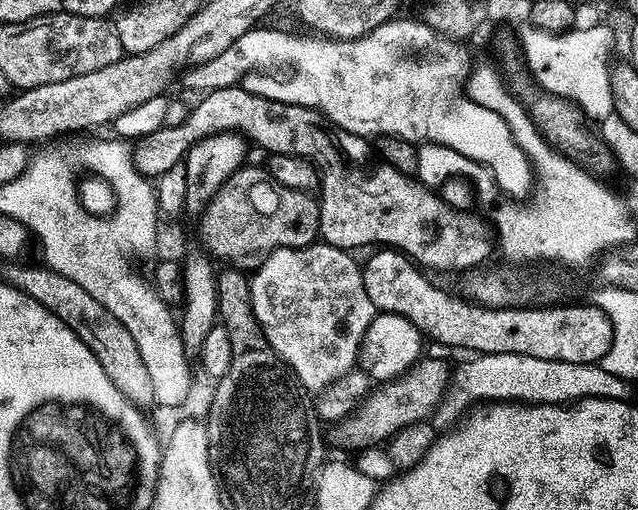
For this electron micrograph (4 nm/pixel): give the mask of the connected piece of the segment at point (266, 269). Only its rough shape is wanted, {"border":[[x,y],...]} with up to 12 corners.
{"border":[[325,241],[276,249],[248,284],[307,392],[355,370],[364,271]]}

